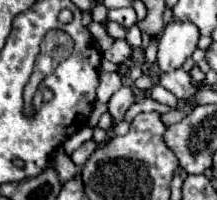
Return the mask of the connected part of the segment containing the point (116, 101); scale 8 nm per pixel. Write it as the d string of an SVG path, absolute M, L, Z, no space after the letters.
M122 86L122 88L110 98L110 102L108 102L108 112L110 112L110 116L112 116L112 126L106 130L108 140L114 136L114 126L116 126L116 122L122 122L122 120L124 120L124 112L132 106L132 102L134 102L134 96L132 96L132 90L130 90L128 86Z

